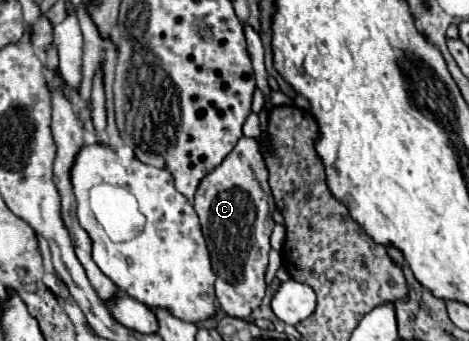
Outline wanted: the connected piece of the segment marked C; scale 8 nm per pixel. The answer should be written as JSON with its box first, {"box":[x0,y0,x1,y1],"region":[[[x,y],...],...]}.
{"box":[194,138,276,318],"region":[[[240,138],[234,150],[224,158],[224,162],[214,168],[202,182],[194,196],[194,210],[200,218],[204,238],[208,240],[208,250],[212,256],[212,268],[216,272],[216,298],[220,308],[234,318],[246,318],[248,308],[260,306],[266,284],[264,274],[268,268],[268,252],[270,252],[270,234],[274,230],[272,212],[276,210],[276,202],[272,190],[268,186],[268,170],[264,156],[260,152],[260,144],[256,138]]]}

